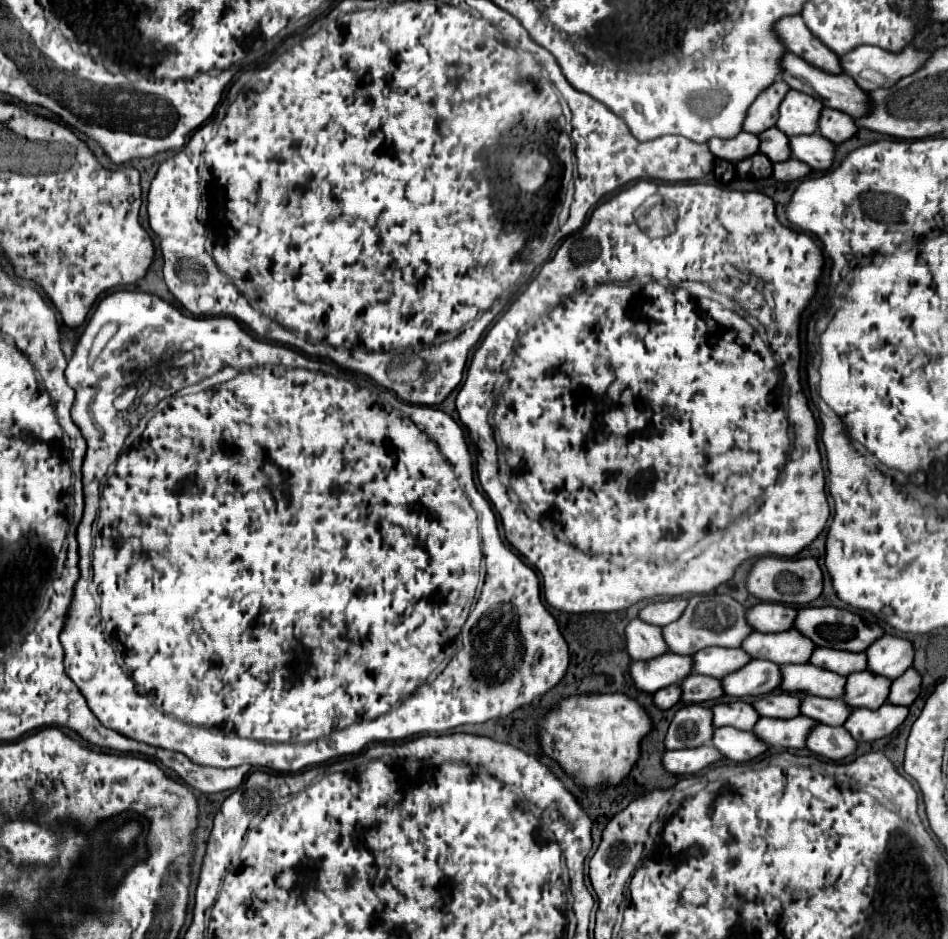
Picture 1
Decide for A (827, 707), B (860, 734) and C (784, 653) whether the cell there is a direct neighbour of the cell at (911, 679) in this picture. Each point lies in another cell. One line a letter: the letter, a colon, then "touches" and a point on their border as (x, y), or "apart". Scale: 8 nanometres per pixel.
A: apart
B: touches (897, 704)
C: apart

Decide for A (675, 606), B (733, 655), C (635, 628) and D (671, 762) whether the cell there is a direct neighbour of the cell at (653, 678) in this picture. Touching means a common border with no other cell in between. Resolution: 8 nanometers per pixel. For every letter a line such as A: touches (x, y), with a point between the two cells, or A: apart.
A: apart
B: touches (693, 663)
C: touches (651, 659)
D: apart

